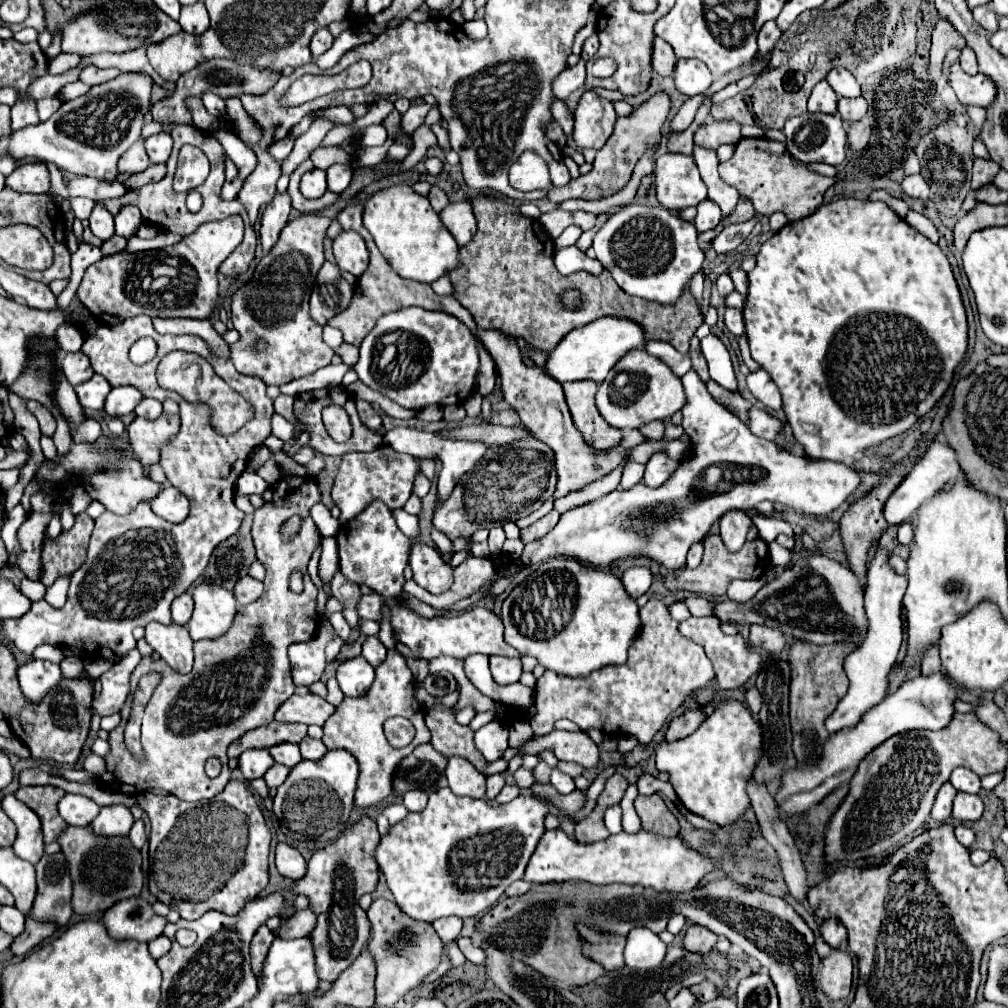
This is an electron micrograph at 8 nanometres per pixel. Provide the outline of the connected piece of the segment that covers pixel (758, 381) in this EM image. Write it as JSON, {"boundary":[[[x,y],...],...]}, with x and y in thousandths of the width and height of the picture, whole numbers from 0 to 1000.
{"boundary":[[[750,367],[750,369],[744,369],[740,373],[740,381],[742,381],[742,387],[760,403],[760,405],[766,405],[766,407],[772,407],[776,403],[776,395],[774,395],[774,389],[772,389],[772,383],[766,379],[766,375],[762,373],[760,367]]]}

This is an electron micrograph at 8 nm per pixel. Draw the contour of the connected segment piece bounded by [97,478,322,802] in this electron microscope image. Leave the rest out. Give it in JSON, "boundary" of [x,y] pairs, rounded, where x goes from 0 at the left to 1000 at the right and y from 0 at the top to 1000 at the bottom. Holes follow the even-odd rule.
{"boundary":[[[302,474],[302,480],[286,490],[280,490],[278,478],[278,482],[272,484],[270,496],[262,498],[262,502],[252,508],[250,534],[254,542],[254,554],[264,563],[262,589],[258,595],[238,601],[230,623],[222,631],[214,635],[192,637],[192,663],[188,669],[173,667],[163,655],[151,657],[147,651],[139,655],[129,673],[131,688],[119,704],[121,716],[109,726],[107,736],[111,744],[103,752],[105,766],[97,769],[97,777],[123,788],[137,788],[157,782],[185,796],[208,794],[222,784],[228,774],[224,742],[242,726],[272,714],[276,700],[292,688],[286,641],[292,637],[310,635],[317,621],[317,609],[313,605],[315,583],[304,565],[306,556],[319,534],[315,522],[308,514],[308,504],[317,498],[317,492],[315,474]],[[292,510],[302,514],[300,526],[292,538],[280,538],[276,526],[280,518]],[[290,567],[298,567],[302,571],[302,585],[298,589],[290,587],[286,581]],[[147,667],[157,667],[159,679],[155,681],[143,704],[141,740],[145,746],[145,756],[141,758],[133,754],[129,746],[125,746],[123,720],[131,706],[137,675]],[[206,752],[216,752],[220,756],[220,766],[212,774],[202,768],[202,756]]]}

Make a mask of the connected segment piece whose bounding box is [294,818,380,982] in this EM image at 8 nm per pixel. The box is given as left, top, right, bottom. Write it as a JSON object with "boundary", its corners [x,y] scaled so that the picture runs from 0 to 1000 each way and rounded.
{"boundary":[[[359,812],[357,815],[349,817],[349,821],[345,821],[331,837],[315,843],[308,851],[302,871],[298,871],[292,879],[296,887],[304,887],[308,891],[308,899],[315,907],[315,917],[308,931],[312,935],[313,964],[317,972],[333,972],[335,966],[343,962],[353,952],[353,948],[357,948],[367,931],[365,909],[357,901],[355,893],[359,887],[371,885],[373,881],[375,857],[369,845],[375,835],[377,827],[373,815]]]}

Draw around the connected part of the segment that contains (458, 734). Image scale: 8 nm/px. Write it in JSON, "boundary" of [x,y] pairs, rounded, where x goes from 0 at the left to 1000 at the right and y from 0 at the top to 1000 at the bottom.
{"boundary":[[[429,702],[423,704],[423,720],[429,726],[429,734],[427,738],[431,740],[433,746],[437,746],[438,750],[460,750],[462,754],[466,754],[476,766],[482,762],[482,754],[478,752],[478,748],[472,744],[470,740],[470,726],[464,720],[456,720],[450,714],[448,704],[440,704],[440,702]]]}

